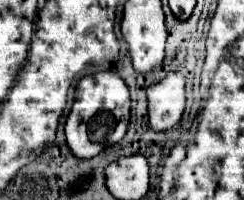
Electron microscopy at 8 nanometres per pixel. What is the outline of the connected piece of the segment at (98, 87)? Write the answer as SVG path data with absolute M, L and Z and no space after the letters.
M112 71L84 77L76 87L76 103L66 121L66 141L78 159L92 159L106 147L122 141L130 119L130 93L122 77Z

